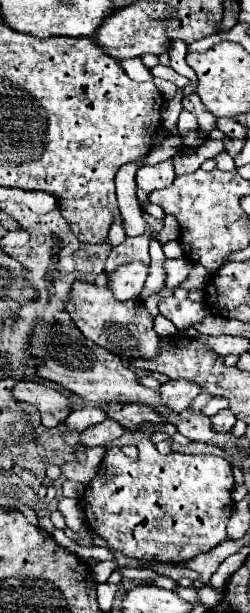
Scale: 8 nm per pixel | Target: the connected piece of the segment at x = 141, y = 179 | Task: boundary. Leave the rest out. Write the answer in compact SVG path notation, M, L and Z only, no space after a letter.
M166 159L158 165L142 165L136 173L136 183L142 191L152 193L156 189L170 187L174 181L174 163L172 159Z

